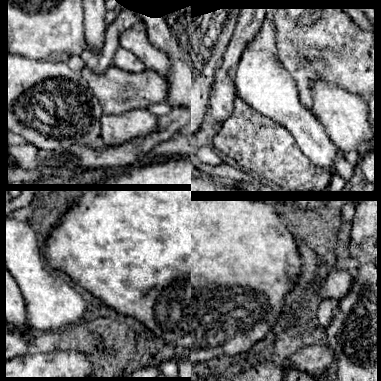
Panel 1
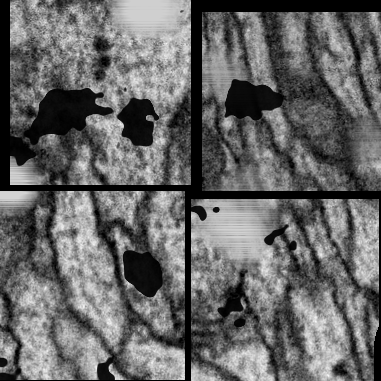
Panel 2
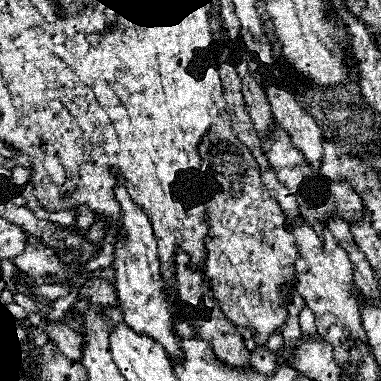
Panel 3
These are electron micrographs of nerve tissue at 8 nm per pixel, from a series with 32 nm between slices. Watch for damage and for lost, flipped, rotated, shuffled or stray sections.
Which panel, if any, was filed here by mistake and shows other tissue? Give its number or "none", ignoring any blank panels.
1

